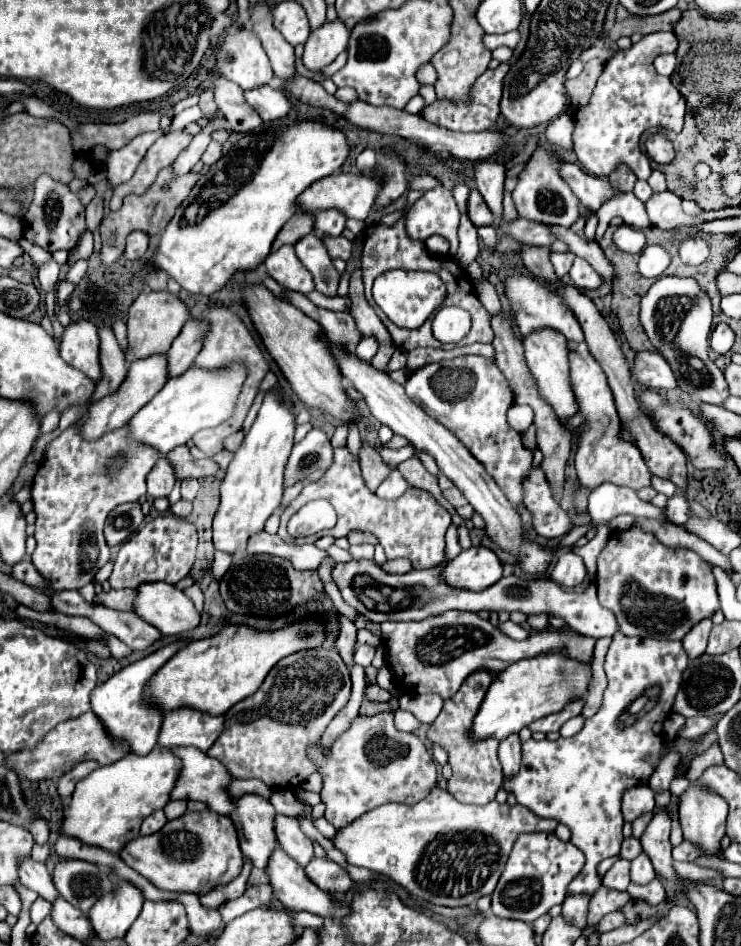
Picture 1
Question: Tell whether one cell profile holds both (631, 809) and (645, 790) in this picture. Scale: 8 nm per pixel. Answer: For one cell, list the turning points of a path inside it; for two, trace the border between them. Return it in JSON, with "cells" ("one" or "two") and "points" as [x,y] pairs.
{"cells":"one","points":[[640,800]]}

